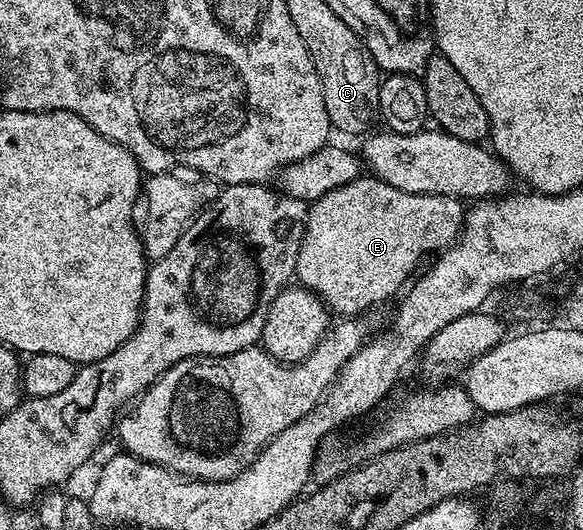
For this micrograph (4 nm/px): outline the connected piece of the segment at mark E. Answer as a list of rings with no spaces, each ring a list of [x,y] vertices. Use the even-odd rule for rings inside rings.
[[[361,174],[353,182],[310,201],[294,279],[320,296],[332,313],[358,317],[363,314],[359,312],[398,293],[412,279],[411,271],[423,256],[450,248],[463,231],[464,215],[462,199],[397,190],[384,180]]]

